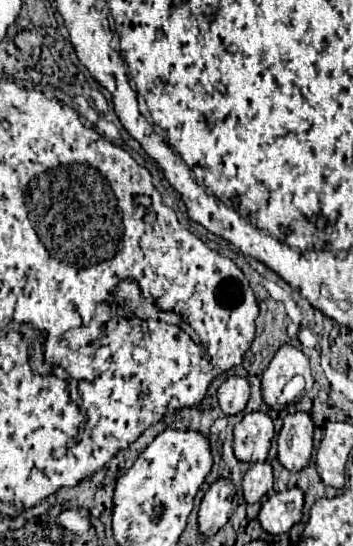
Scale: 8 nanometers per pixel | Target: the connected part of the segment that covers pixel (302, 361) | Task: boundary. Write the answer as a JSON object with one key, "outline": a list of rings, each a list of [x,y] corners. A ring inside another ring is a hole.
{"outline":[[[282,345],[262,375],[262,399],[270,409],[276,409],[276,397],[294,375],[302,375],[306,381],[314,383],[308,357],[298,347]]]}

